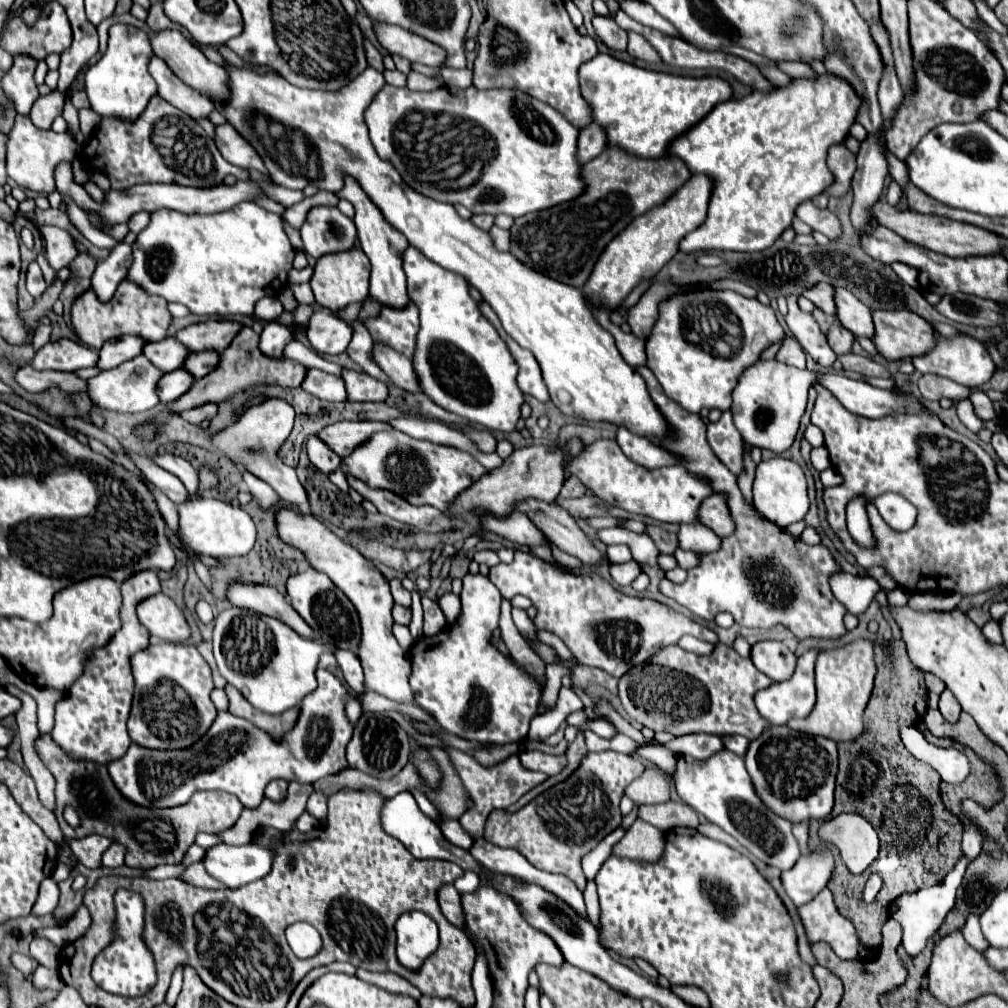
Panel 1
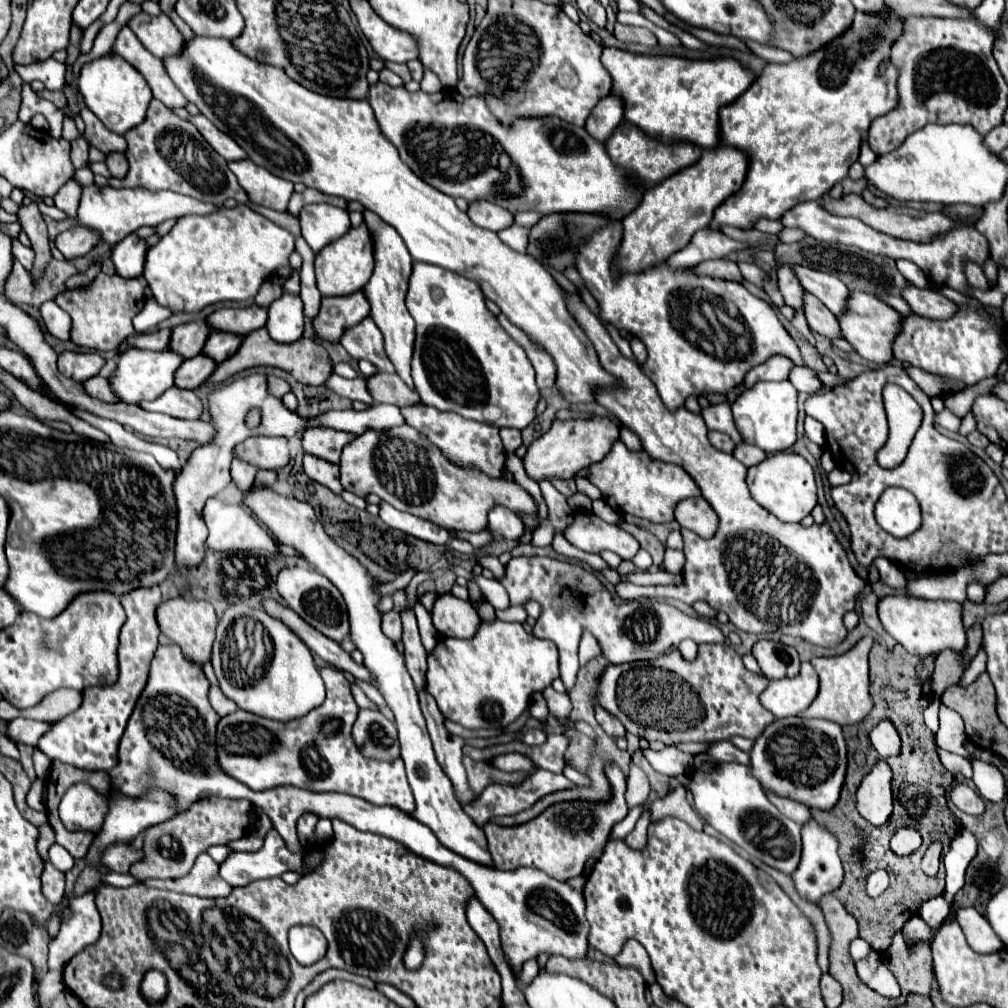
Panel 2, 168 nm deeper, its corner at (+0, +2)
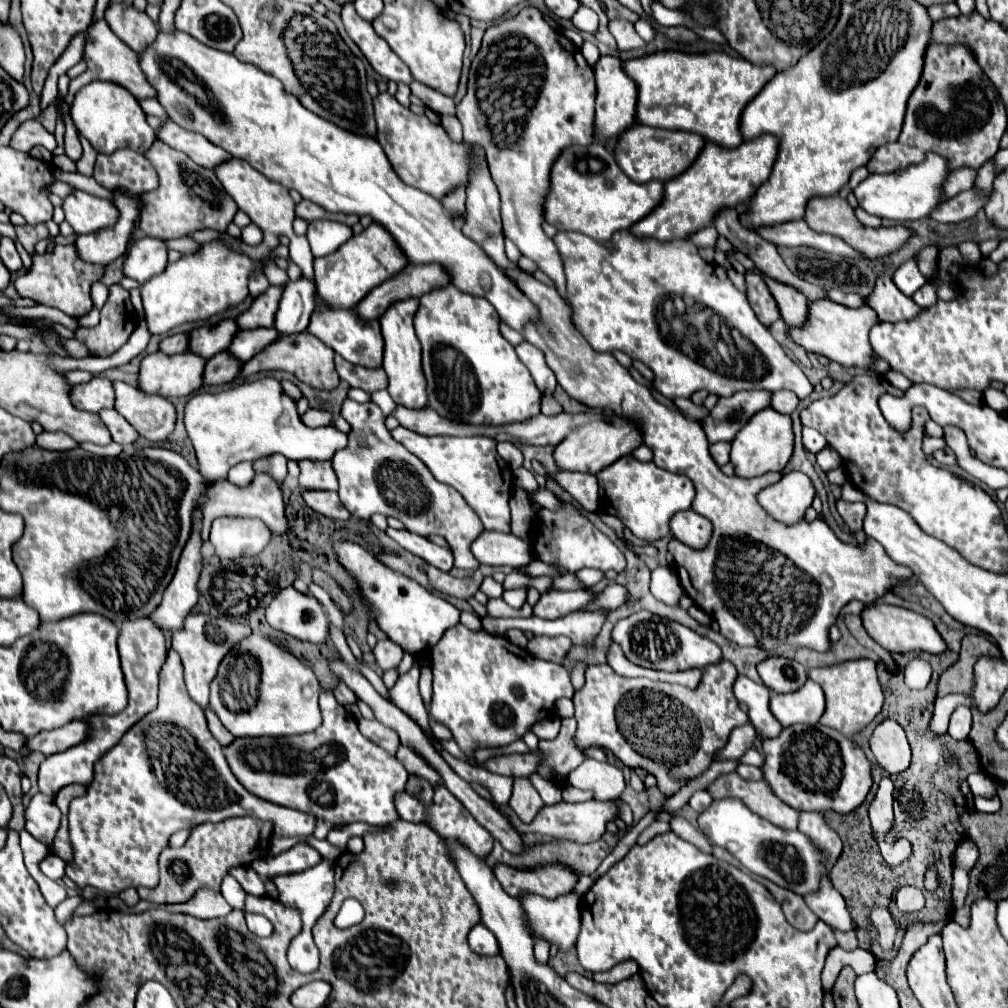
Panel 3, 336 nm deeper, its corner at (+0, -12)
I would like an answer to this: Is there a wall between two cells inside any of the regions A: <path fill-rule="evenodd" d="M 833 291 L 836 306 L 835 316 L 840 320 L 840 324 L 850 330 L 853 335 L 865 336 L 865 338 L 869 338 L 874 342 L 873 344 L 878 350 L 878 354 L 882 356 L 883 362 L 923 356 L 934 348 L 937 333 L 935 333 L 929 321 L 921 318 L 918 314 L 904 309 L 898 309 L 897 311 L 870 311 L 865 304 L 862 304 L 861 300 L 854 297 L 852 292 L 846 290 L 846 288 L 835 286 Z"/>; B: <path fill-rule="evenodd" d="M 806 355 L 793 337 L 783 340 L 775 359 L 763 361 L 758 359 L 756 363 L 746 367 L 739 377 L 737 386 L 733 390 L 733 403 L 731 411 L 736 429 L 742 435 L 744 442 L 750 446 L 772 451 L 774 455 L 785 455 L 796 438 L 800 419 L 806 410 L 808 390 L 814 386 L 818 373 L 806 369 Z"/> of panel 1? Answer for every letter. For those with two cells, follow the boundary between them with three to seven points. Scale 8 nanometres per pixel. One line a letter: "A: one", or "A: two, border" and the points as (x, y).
A: two, border (872, 311), (873, 334), (870, 338)
B: two, border (774, 359), (778, 362), (805, 369)

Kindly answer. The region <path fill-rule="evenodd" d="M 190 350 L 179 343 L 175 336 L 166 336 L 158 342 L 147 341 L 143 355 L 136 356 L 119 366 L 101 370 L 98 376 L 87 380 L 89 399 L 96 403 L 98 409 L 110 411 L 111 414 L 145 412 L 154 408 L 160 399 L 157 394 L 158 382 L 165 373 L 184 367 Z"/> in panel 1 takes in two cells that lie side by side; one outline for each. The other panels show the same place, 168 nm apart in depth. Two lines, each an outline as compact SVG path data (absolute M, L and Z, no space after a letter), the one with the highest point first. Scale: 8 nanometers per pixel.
M168 335L158 342L147 341L143 348L143 355L164 373L184 367L186 357L190 353L184 344L175 339L175 336Z
M139 355L114 368L101 370L98 376L87 380L87 396L98 409L110 411L111 414L145 412L160 402L157 387L163 376L164 371L151 364L146 355Z

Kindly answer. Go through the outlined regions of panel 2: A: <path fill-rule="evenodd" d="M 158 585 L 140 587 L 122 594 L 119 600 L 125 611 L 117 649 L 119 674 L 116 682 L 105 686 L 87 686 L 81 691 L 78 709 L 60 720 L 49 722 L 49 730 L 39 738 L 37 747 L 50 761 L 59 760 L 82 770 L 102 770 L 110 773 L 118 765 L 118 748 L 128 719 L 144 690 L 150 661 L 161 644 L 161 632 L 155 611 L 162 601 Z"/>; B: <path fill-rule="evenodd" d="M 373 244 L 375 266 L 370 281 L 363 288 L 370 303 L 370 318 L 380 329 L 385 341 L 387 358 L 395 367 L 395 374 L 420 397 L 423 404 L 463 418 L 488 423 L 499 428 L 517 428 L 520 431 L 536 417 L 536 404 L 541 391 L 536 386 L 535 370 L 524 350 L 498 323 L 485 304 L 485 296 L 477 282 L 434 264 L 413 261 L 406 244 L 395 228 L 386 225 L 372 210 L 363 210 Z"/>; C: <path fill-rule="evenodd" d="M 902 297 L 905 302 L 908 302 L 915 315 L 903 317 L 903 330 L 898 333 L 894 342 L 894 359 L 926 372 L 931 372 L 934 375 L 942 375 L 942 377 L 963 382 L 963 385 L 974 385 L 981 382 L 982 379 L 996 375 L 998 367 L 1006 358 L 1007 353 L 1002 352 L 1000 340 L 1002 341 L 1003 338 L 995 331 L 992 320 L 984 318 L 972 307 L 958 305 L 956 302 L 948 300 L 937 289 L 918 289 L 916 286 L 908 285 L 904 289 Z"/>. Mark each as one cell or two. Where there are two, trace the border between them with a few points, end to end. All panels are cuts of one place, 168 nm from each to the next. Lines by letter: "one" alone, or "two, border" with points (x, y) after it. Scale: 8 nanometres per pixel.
A: one
B: two, border (413, 261), (406, 279), (404, 302), (414, 321), (410, 376), (415, 388)
C: two, border (959, 305), (957, 311), (951, 317), (945, 319), (931, 319), (915, 315)

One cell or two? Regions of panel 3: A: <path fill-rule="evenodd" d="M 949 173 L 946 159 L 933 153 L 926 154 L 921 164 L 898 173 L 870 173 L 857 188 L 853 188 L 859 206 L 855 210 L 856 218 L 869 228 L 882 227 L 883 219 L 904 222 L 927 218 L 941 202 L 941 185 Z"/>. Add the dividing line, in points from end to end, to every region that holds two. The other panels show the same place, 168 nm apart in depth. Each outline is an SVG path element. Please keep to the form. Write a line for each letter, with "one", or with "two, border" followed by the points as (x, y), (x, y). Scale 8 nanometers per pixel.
A: two, border (859, 207), (871, 214), (882, 219)

